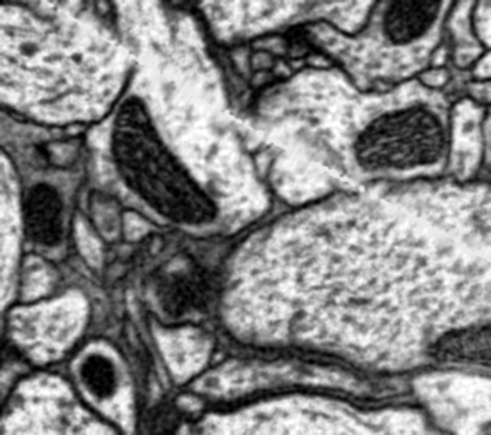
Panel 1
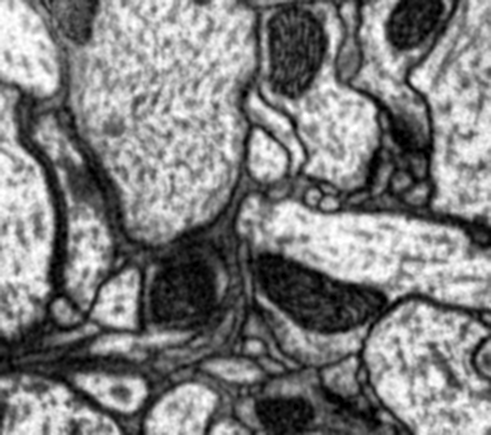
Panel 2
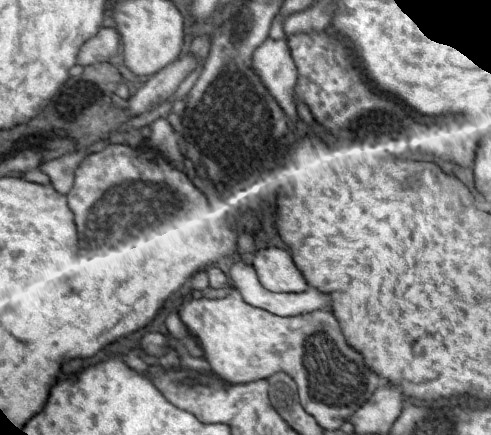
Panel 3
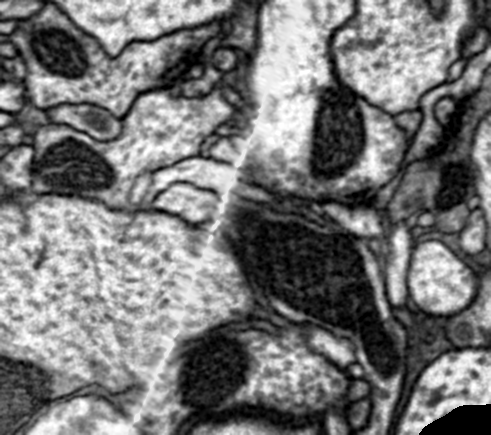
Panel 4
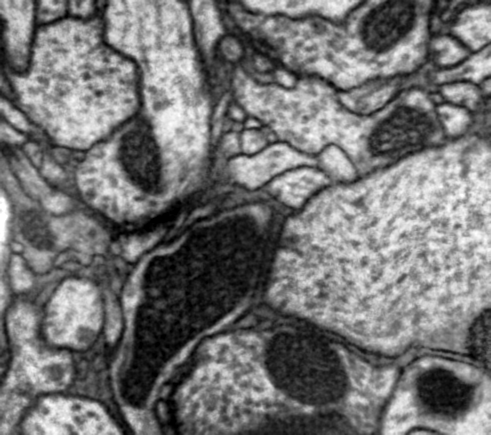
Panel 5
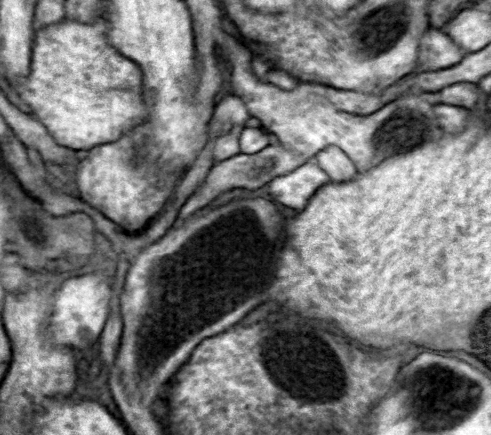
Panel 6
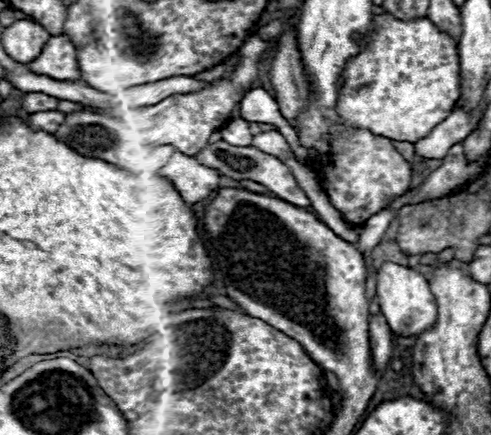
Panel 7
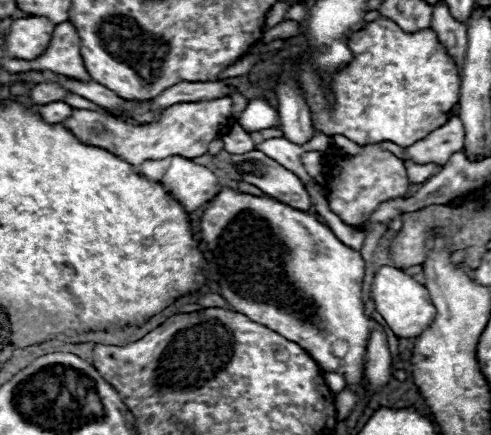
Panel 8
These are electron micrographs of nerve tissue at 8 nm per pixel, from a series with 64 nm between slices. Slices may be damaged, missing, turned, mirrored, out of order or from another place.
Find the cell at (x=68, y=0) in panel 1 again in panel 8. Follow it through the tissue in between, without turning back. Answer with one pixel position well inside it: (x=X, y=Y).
(x=452, y=33)

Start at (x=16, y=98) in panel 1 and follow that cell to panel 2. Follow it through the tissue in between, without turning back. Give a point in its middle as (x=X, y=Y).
(x=420, y=361)

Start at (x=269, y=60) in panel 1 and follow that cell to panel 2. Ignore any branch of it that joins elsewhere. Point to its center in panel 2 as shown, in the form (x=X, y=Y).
(x=400, y=180)

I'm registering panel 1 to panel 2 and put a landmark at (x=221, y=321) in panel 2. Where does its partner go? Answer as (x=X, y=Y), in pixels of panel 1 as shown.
(x=144, y=261)

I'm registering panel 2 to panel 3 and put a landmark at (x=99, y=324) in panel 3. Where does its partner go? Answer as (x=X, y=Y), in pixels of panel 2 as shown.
(x=431, y=243)

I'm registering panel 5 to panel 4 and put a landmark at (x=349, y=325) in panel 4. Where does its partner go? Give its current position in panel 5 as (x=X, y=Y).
(x=166, y=347)

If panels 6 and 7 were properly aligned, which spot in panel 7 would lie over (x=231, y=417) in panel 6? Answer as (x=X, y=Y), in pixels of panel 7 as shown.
(x=259, y=410)

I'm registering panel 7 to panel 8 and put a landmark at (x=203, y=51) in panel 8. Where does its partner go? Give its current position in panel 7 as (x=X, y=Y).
(x=203, y=44)

